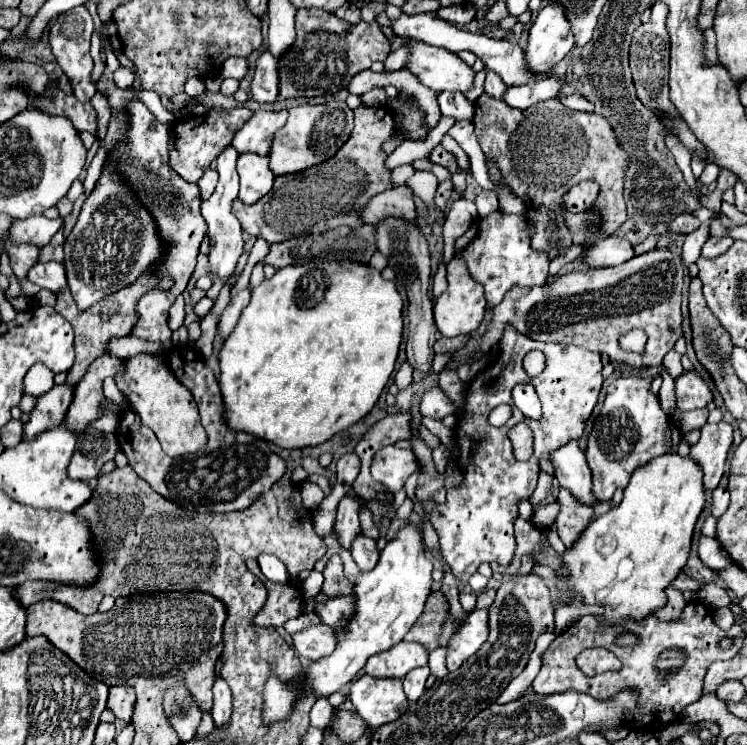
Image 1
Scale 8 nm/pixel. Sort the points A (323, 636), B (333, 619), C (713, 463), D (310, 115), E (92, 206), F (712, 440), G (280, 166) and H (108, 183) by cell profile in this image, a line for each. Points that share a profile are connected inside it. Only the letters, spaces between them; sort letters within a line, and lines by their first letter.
A
B
C F
D G
E H

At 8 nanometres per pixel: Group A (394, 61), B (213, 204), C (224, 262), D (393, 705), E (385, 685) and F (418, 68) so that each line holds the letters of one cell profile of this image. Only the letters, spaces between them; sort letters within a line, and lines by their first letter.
A
B C
D E
F

